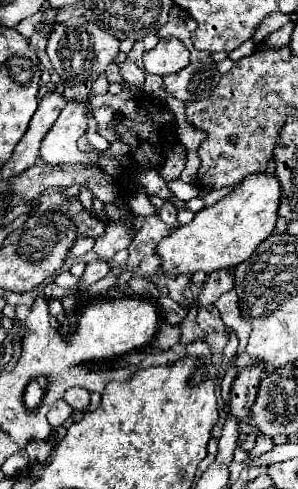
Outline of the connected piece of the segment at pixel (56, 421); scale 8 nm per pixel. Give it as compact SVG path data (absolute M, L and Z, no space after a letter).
M61 399L61 401L57 401L57 403L49 409L47 419L49 419L51 427L59 427L59 425L65 423L65 419L67 419L71 413L73 413L73 409L71 409L71 407Z

